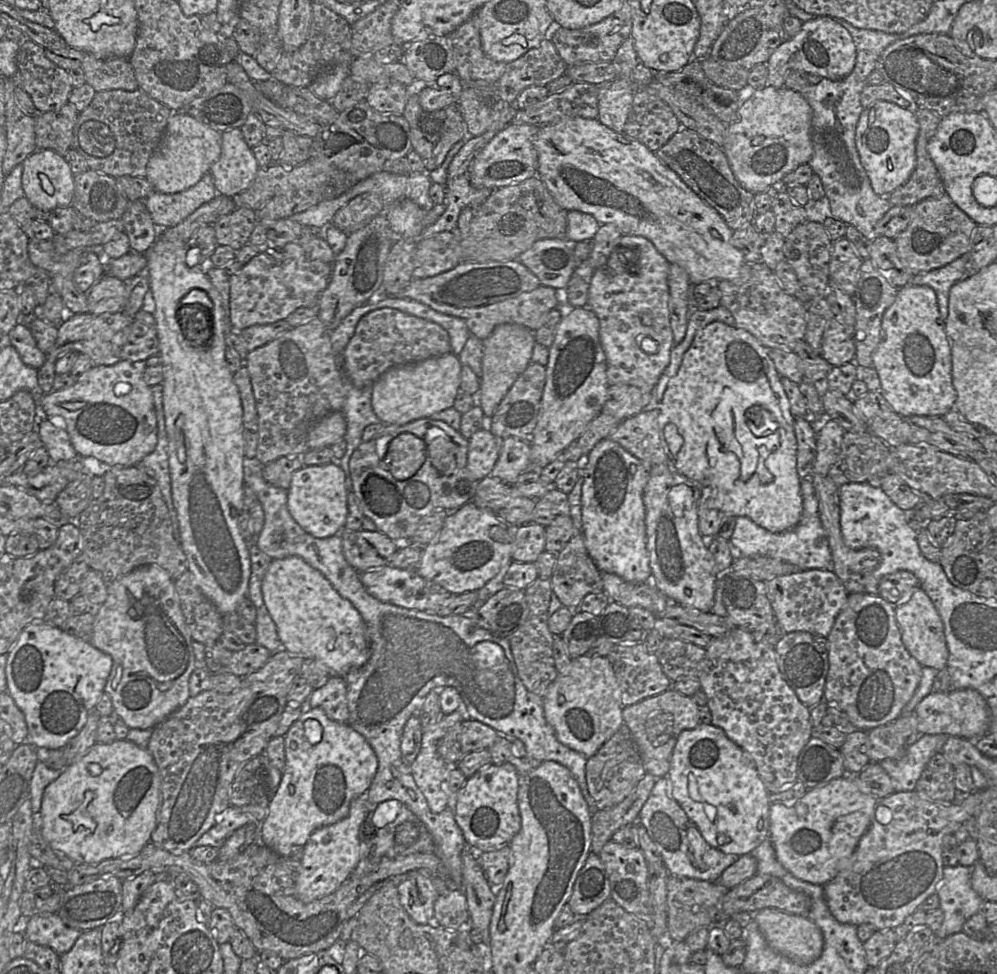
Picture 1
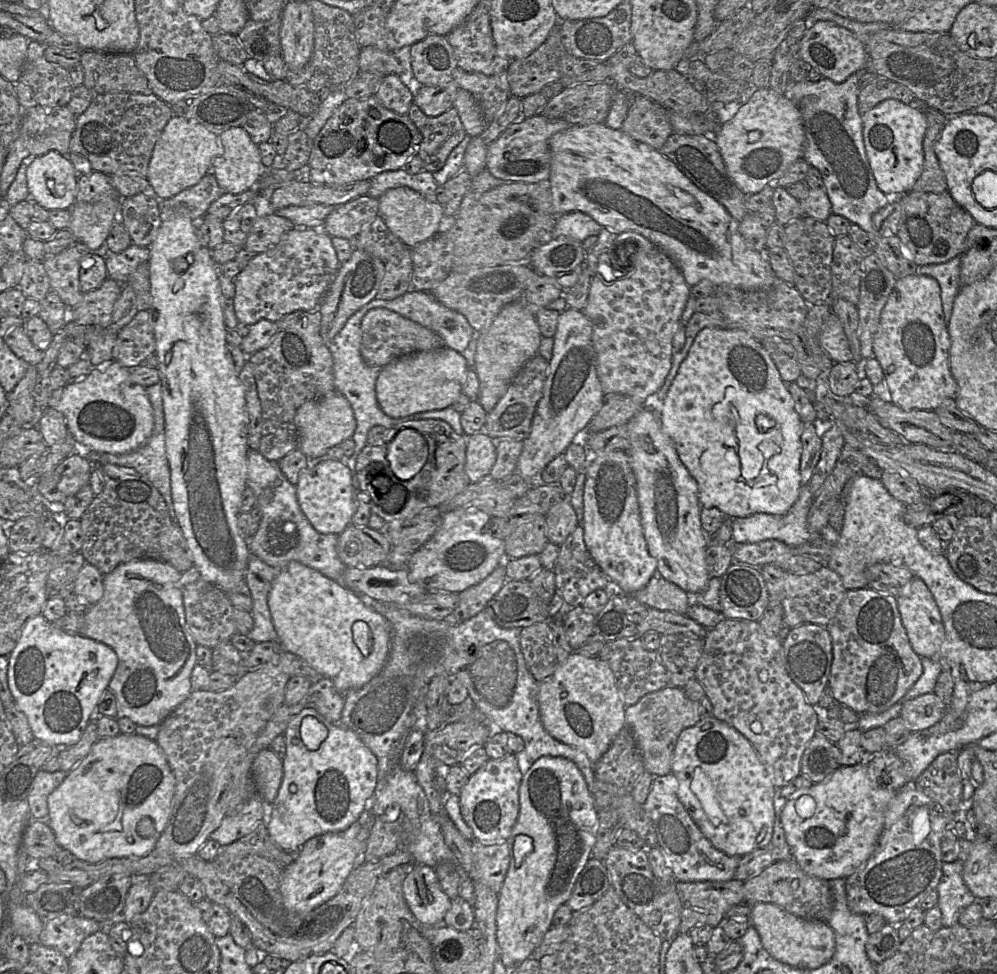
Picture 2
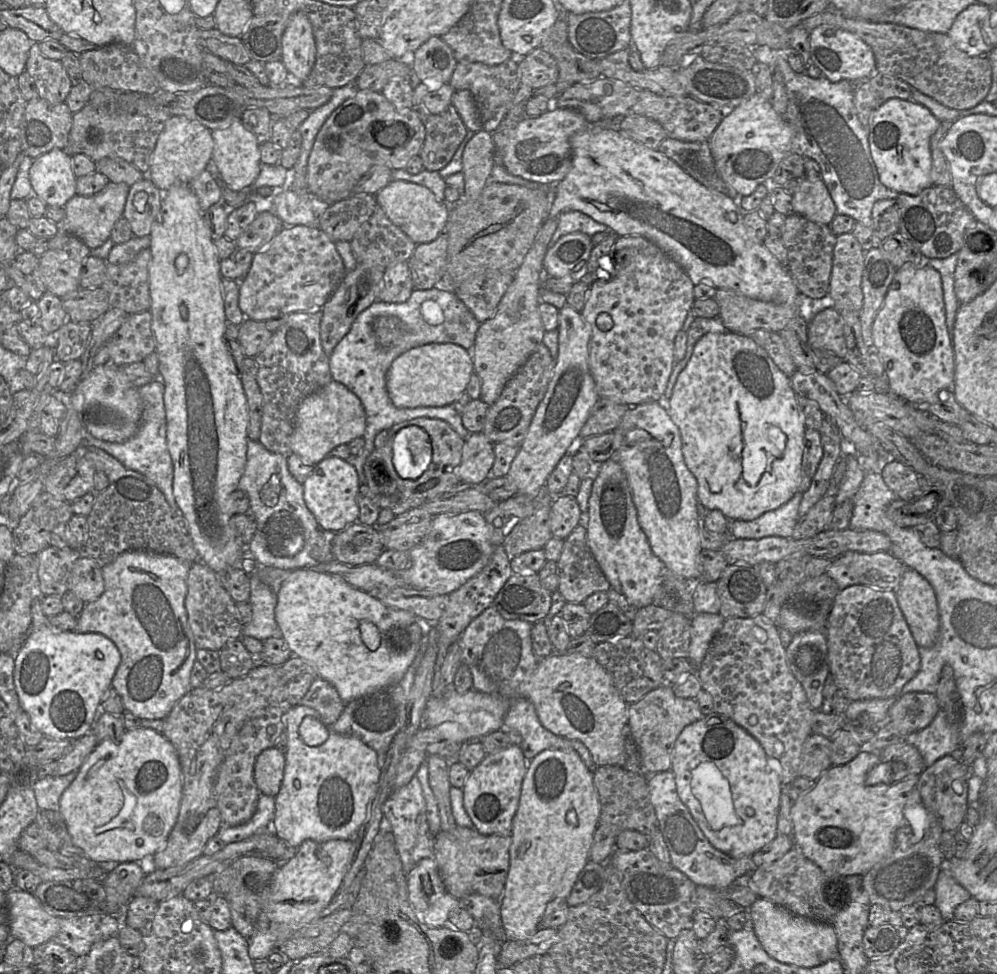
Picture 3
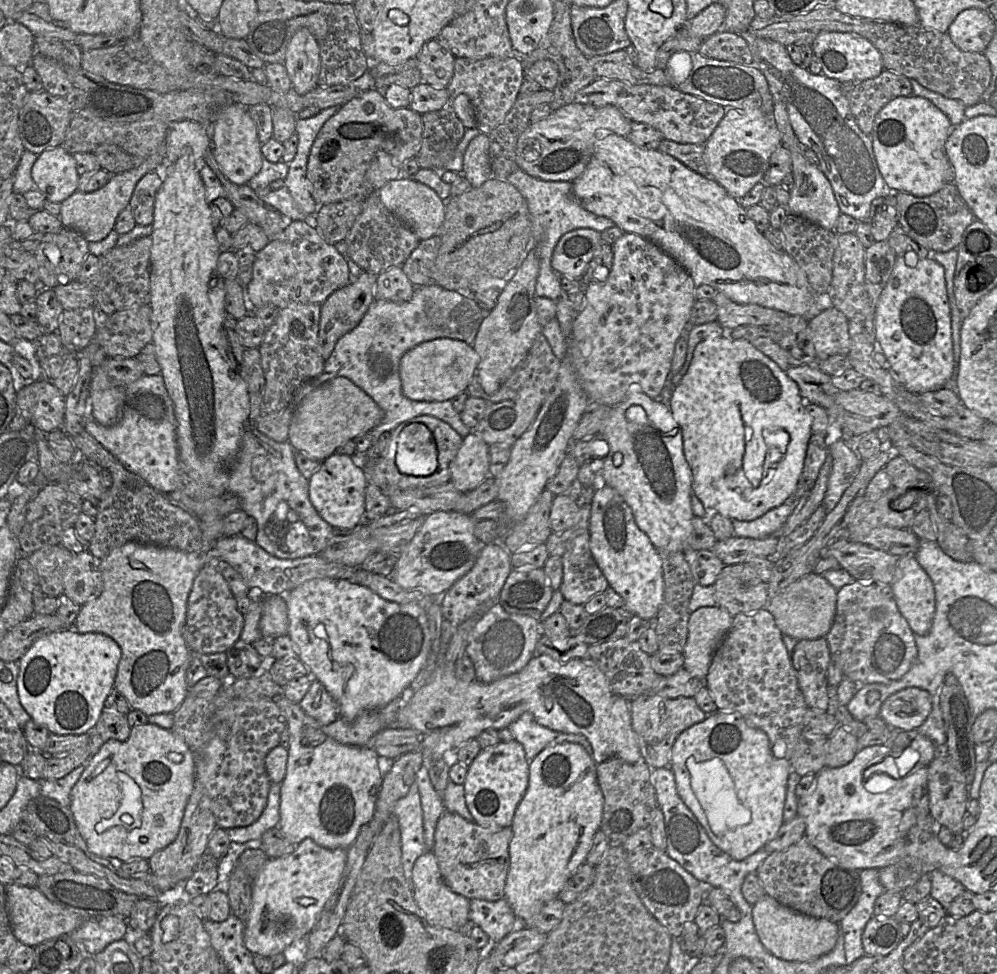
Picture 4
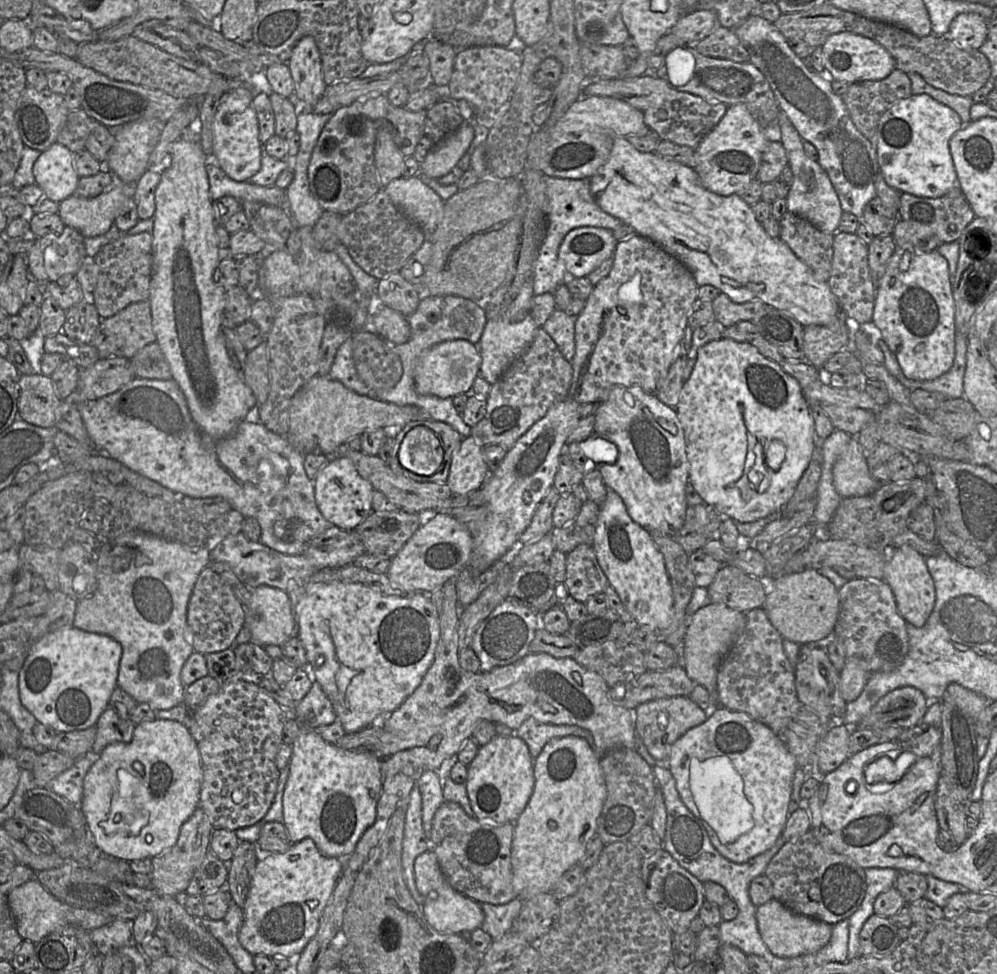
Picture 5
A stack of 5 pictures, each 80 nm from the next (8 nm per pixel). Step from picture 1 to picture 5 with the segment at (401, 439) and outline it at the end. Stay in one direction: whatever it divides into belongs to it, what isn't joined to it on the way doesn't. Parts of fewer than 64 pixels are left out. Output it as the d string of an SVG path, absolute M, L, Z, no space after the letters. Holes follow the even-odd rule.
M426 426L412 428L401 442L398 460L405 470L421 476L432 476L440 468L444 457L441 442Z

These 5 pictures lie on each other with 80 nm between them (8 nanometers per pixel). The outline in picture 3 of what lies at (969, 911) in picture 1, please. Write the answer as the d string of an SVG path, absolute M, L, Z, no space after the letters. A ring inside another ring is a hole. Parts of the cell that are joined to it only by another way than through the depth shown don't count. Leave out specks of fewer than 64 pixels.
M943 859L943 868L941 868L937 881L933 887L936 893L935 906L941 912L941 915L945 921L954 919L954 910L961 903L969 899L971 894L965 889L953 876L949 867L945 866L945 860Z

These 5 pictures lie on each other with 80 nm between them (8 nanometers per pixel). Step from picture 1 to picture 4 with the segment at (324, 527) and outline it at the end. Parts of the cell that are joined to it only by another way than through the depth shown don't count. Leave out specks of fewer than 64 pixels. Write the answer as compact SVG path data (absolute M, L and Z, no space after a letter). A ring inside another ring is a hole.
M339 454L329 456L310 477L308 485L312 506L334 530L351 530L364 522L367 482L363 470L352 457Z

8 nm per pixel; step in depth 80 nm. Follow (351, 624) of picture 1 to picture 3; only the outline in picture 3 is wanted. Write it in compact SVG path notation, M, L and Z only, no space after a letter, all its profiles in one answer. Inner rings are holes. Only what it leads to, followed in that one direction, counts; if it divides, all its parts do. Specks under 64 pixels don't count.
M312 568L292 570L276 597L275 621L292 655L309 663L318 678L333 685L345 704L399 681L422 650L428 627L434 624L420 620L411 612L386 606L370 593L347 584L340 577ZM363 620L372 623L378 630L380 645L375 651L370 651L361 639L359 624Z

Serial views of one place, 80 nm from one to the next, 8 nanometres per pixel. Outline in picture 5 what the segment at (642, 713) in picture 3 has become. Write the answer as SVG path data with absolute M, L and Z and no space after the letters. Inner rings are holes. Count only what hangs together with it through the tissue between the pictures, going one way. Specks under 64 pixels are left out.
M690 695L654 699L640 704L634 711L635 730L637 736L642 740L651 756L662 763L666 763L668 761L670 750L676 740L678 740L689 729L700 725L707 719L706 712L690 699Z

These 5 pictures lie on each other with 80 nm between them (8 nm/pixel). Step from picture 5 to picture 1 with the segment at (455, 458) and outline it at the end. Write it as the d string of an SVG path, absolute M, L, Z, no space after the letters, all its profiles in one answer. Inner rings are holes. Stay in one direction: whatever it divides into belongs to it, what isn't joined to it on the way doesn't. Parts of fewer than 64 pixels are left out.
M484 427L468 440L467 468L480 481L489 476L499 457L500 440Z

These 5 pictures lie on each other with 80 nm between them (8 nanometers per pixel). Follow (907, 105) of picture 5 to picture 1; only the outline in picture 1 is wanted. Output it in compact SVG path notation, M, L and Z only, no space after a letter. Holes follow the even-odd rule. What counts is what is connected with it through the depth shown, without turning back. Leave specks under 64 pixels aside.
M879 100L864 108L856 127L855 143L860 162L879 196L889 196L905 184L916 166L916 140L919 123L914 110Z

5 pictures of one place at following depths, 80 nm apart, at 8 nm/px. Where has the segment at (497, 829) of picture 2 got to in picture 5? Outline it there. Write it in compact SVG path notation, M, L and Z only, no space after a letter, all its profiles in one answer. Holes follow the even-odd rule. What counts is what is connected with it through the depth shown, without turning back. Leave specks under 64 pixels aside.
M496 734L490 742L480 746L468 765L465 782L474 816L495 824L515 823L533 793L534 783L534 759L527 744L515 734Z

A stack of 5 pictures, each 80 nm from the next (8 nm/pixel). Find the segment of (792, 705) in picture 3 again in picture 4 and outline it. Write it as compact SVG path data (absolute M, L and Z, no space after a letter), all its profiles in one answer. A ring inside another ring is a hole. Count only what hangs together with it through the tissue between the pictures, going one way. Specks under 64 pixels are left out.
M766 608L734 616L730 630L713 655L705 686L719 711L740 713L749 726L767 734L776 758L790 761L805 729L804 716L808 706L782 637Z

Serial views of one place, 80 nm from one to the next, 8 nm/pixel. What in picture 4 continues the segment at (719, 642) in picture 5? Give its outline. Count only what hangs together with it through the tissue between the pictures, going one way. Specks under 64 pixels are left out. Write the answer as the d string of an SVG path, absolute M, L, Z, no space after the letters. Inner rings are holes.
M701 607L690 615L683 649L684 669L705 681L713 655L732 626L733 617L724 608Z

